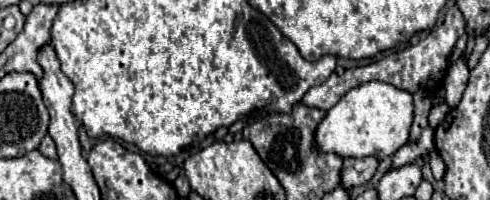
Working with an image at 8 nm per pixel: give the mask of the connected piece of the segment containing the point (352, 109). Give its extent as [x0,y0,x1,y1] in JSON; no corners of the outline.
[314,82,414,158]

